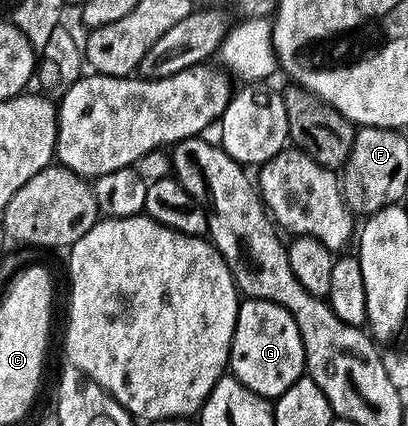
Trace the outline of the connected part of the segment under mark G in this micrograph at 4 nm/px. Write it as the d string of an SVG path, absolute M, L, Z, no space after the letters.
M252 297L244 300L237 311L237 323L231 344L230 372L249 391L276 399L304 376L303 340L293 315L272 301Z

